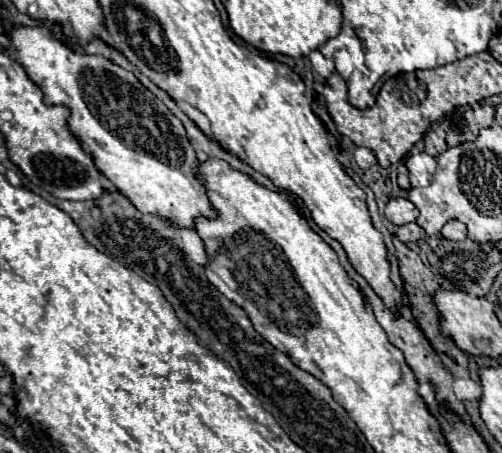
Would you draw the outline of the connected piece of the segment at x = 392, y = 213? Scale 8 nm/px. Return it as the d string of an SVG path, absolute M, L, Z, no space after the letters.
M390 198L386 204L386 218L396 224L408 224L418 218L418 208L408 198Z

